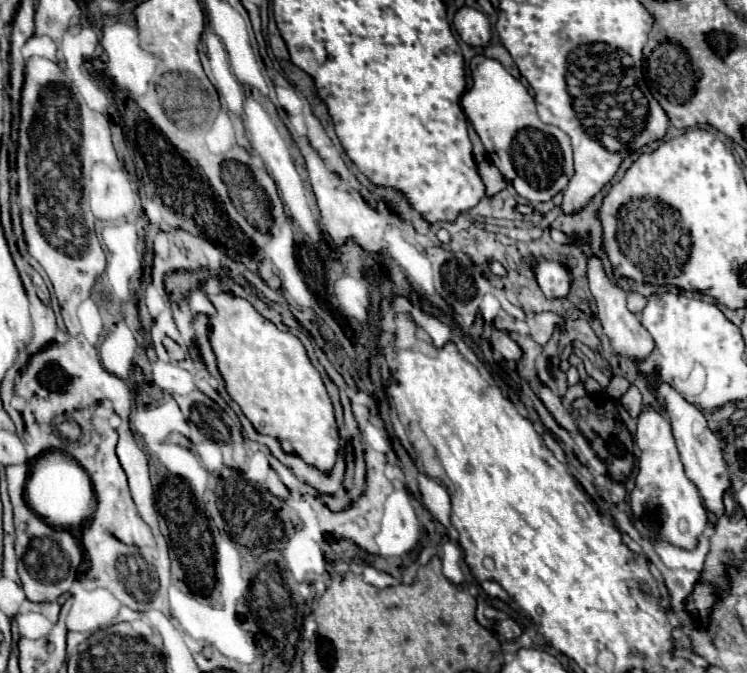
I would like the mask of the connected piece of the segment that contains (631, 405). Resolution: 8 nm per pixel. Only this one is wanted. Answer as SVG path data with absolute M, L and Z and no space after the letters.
M631 385L631 389L619 399L619 403L629 411L629 415L633 417L633 419L637 419L639 415L641 415L641 411L643 411L643 403L641 403L641 393L637 391L637 387L633 387Z

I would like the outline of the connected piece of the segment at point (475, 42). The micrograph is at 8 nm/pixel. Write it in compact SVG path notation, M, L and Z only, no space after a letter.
M461 7L453 17L453 27L457 29L459 37L471 45L471 47L487 47L491 39L491 27L487 17L473 9L473 7Z

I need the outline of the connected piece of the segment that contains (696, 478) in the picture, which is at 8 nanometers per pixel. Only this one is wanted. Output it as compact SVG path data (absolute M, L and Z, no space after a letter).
M655 383L649 389L661 401L661 405L663 405L663 409L671 421L671 429L673 429L673 435L675 435L687 477L697 485L707 509L713 511L715 515L723 515L723 493L727 489L731 489L731 477L727 473L727 463L725 463L723 451L721 451L723 443L707 427L703 413L695 405L685 401L669 383Z

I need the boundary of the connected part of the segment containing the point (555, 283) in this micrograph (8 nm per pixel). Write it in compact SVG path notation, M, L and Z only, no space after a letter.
M543 261L537 265L537 281L547 299L563 297L563 291L569 291L571 273L565 265L555 261Z

